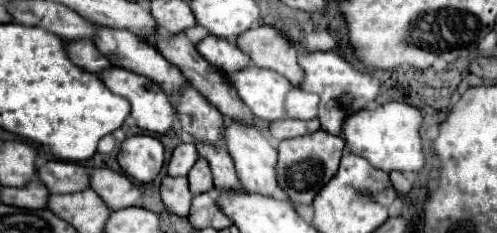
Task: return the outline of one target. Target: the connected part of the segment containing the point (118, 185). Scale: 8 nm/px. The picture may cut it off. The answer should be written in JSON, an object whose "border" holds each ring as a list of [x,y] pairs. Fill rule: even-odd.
{"border":[[[96,168],[90,176],[90,188],[98,192],[112,210],[138,206],[142,202],[142,192],[132,184],[132,180],[110,168]]]}

